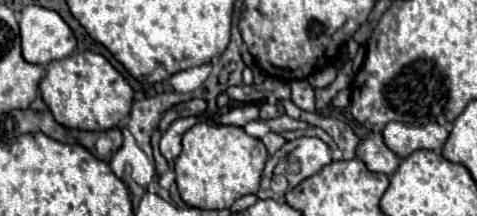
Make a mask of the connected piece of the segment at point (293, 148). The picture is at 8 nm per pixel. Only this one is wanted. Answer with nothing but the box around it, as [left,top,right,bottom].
[256,138,332,200]

